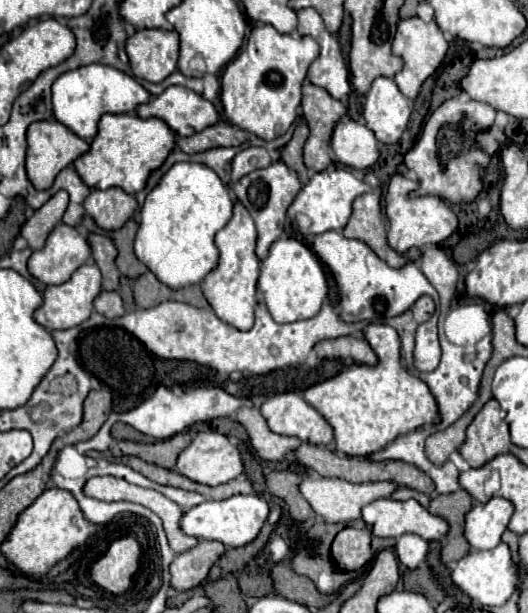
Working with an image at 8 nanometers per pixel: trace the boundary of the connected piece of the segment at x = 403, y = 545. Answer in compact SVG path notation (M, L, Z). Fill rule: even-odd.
M402 534L396 540L396 556L402 566L406 568L418 568L420 562L424 562L426 552L428 552L428 542L418 538L416 534Z

